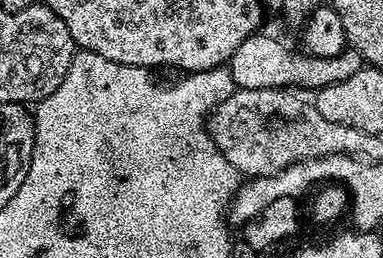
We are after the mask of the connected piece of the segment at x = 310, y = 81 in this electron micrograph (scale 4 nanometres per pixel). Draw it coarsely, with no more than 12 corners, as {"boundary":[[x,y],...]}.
{"boundary":[[259,32],[228,63],[237,88],[310,92],[363,68],[357,51],[296,52]]}

